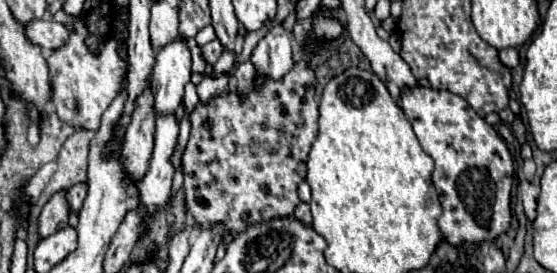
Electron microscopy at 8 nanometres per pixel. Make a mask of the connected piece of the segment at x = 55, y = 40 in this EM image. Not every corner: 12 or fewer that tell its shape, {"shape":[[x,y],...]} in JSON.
{"shape":[[52,20],[26,24],[26,38],[44,52],[66,44],[68,32]]}

